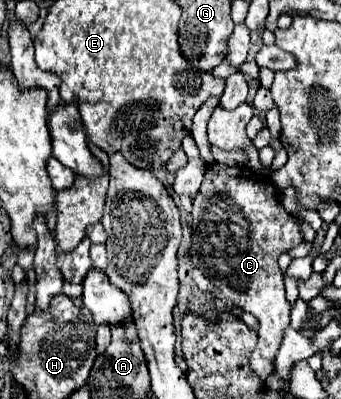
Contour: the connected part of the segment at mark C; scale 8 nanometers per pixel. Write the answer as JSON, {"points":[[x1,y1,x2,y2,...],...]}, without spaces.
{"points":[[210,164,204,182,194,196,194,206,192,206,192,262,194,266,218,288,218,292,228,298,234,306,238,306,244,312,250,312,258,318,260,328,258,328,258,344,256,350,250,356,250,366,262,380,266,380,274,372,272,360,276,358,276,352,282,342,284,328,290,324,290,302,286,300,284,292,284,280,282,272,278,268,278,258,298,246,304,238,300,232,300,224,294,216,290,216,282,202,280,202,280,192,274,186,272,180,258,180,264,176,258,176,256,172,248,170,246,166,226,166,226,164]]}

